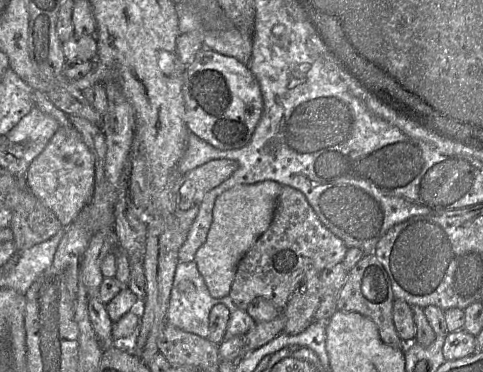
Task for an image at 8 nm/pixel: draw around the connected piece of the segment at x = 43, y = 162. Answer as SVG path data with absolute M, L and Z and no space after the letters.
M60 127L44 150L31 162L26 173L26 182L30 191L58 218L63 227L70 225L91 201L95 185L94 156L73 127Z

